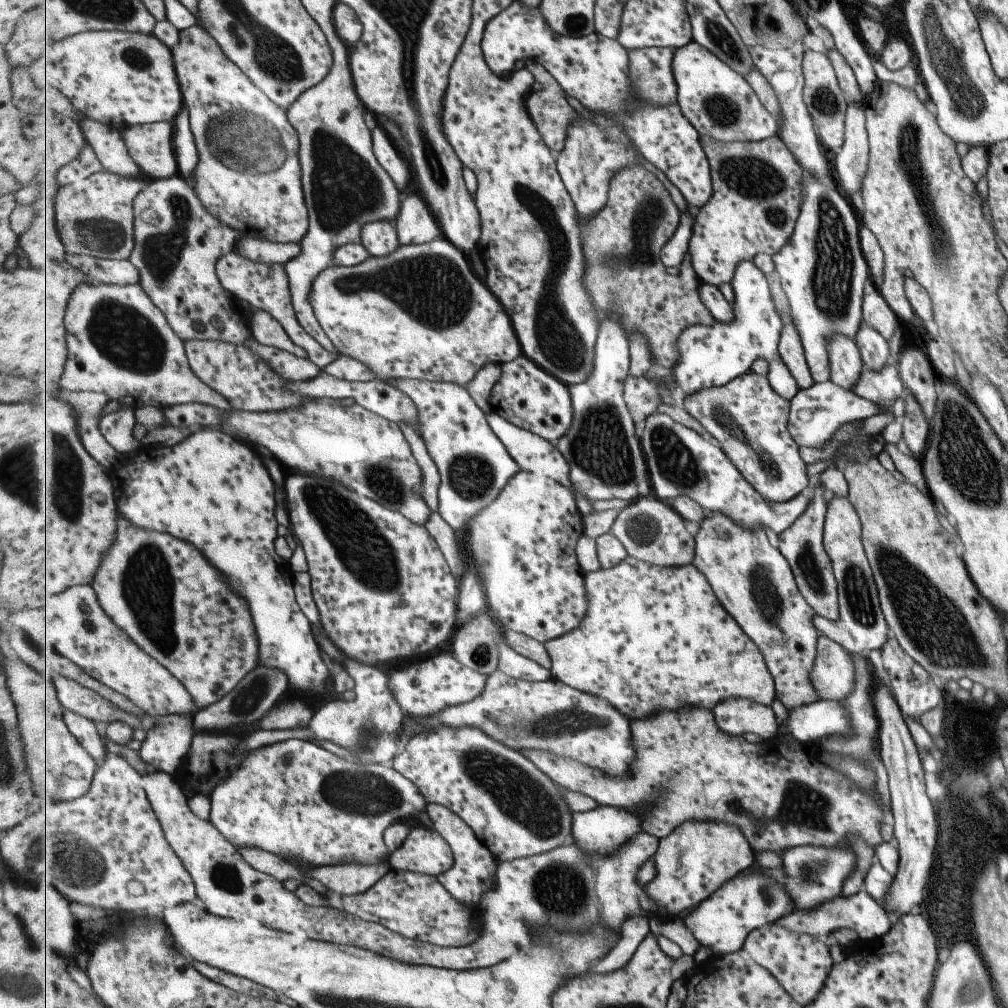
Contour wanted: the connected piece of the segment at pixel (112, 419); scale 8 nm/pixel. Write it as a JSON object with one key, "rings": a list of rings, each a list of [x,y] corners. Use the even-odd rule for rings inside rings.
{"rings":[[[123,408],[119,412],[107,414],[99,422],[99,430],[110,441],[111,446],[129,457],[131,452],[141,448],[142,442],[135,438],[135,428],[138,426],[136,408]]]}

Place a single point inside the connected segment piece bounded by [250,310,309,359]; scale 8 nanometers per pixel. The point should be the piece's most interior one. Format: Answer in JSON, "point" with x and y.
{"point":[268,330]}

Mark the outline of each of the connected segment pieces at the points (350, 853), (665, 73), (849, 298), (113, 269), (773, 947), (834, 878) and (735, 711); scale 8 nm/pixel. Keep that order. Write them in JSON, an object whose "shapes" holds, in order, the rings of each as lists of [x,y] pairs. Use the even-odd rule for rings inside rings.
{"shapes":[[[[287,740],[287,742],[281,742],[281,744],[273,744],[273,746],[265,746],[265,748],[255,749],[247,753],[245,762],[222,783],[218,785],[215,793],[211,799],[212,811],[210,814],[210,821],[219,829],[219,832],[232,841],[232,843],[239,848],[249,848],[249,846],[255,846],[255,848],[263,848],[267,852],[273,852],[277,856],[281,856],[284,859],[297,858],[297,860],[303,860],[303,862],[309,862],[309,864],[315,864],[317,867],[321,866],[335,866],[337,864],[365,864],[365,866],[373,866],[373,864],[385,864],[391,859],[392,850],[387,848],[385,840],[383,840],[383,834],[385,830],[400,822],[403,818],[408,818],[411,814],[419,814],[419,812],[426,812],[430,803],[427,802],[427,798],[423,796],[423,792],[417,788],[417,785],[413,780],[409,780],[407,776],[403,776],[400,772],[397,772],[395,768],[389,766],[382,766],[381,764],[369,764],[361,762],[350,762],[345,758],[333,755],[329,750],[321,748],[315,742],[311,740]]],[[[665,47],[628,50],[631,58],[631,80],[639,92],[639,100],[653,100],[655,106],[669,106],[678,102],[678,84],[674,75],[675,50]]],[[[803,173],[803,208],[802,215],[799,217],[798,223],[794,235],[791,237],[789,243],[782,248],[781,252],[778,252],[773,256],[776,272],[781,282],[782,288],[788,298],[789,310],[791,316],[795,318],[795,326],[799,328],[799,334],[803,338],[803,348],[805,349],[806,364],[809,366],[810,375],[813,382],[821,384],[825,383],[829,378],[829,363],[827,362],[827,348],[825,348],[825,342],[833,336],[833,334],[841,334],[841,336],[847,336],[847,338],[853,339],[853,336],[858,334],[859,327],[862,325],[862,310],[861,300],[863,298],[863,286],[865,286],[865,280],[870,278],[869,270],[867,270],[867,263],[865,257],[862,255],[861,240],[857,240],[857,220],[849,208],[849,204],[845,202],[845,198],[839,194],[839,192],[831,185],[828,185],[826,181],[815,180],[814,176]]],[[[70,254],[67,259],[75,268],[87,276],[91,276],[95,283],[134,285],[140,284],[141,274],[131,259],[100,259],[84,254]]],[[[776,923],[753,930],[744,944],[744,949],[750,953],[753,960],[774,973],[782,987],[803,1006],[807,1006],[813,1000],[813,996],[817,996],[817,990],[821,988],[825,976],[831,970],[832,960],[828,947],[822,939],[809,934],[791,932]]],[[[795,846],[787,848],[780,858],[783,861],[782,869],[785,878],[782,878],[783,884],[793,896],[795,902],[795,911],[813,910],[819,904],[833,900],[840,894],[843,880],[855,870],[855,854],[851,848],[841,846],[841,848],[821,848],[821,846]]],[[[747,698],[723,700],[714,708],[719,728],[731,736],[745,737],[757,733],[767,740],[777,736],[777,716],[770,706],[751,702]]]]}

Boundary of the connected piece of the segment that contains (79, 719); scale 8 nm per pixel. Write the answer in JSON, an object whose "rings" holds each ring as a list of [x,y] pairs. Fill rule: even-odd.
{"rings":[[[65,711],[64,720],[67,728],[70,728],[70,731],[74,733],[79,744],[82,744],[83,748],[86,748],[87,752],[95,757],[95,760],[106,760],[109,750],[107,750],[103,738],[99,734],[96,723],[72,711]]]}

